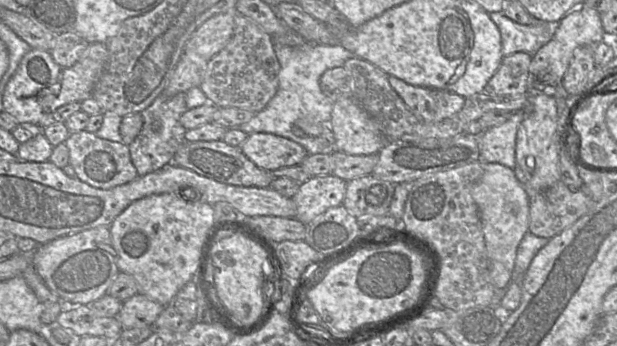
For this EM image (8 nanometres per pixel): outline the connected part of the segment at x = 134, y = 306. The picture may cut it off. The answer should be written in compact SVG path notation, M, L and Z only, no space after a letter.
M137 293L123 302L117 319L123 329L153 326L165 306L148 296Z

